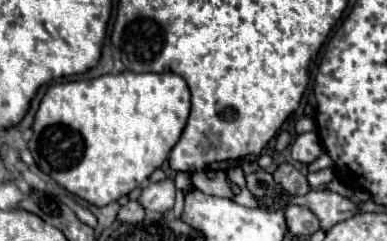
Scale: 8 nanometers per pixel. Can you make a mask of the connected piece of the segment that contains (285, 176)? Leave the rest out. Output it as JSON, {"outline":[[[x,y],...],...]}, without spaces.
{"outline":[[[280,164],[278,170],[274,172],[274,178],[284,186],[288,194],[306,194],[308,190],[314,190],[306,176],[292,164]]]}

